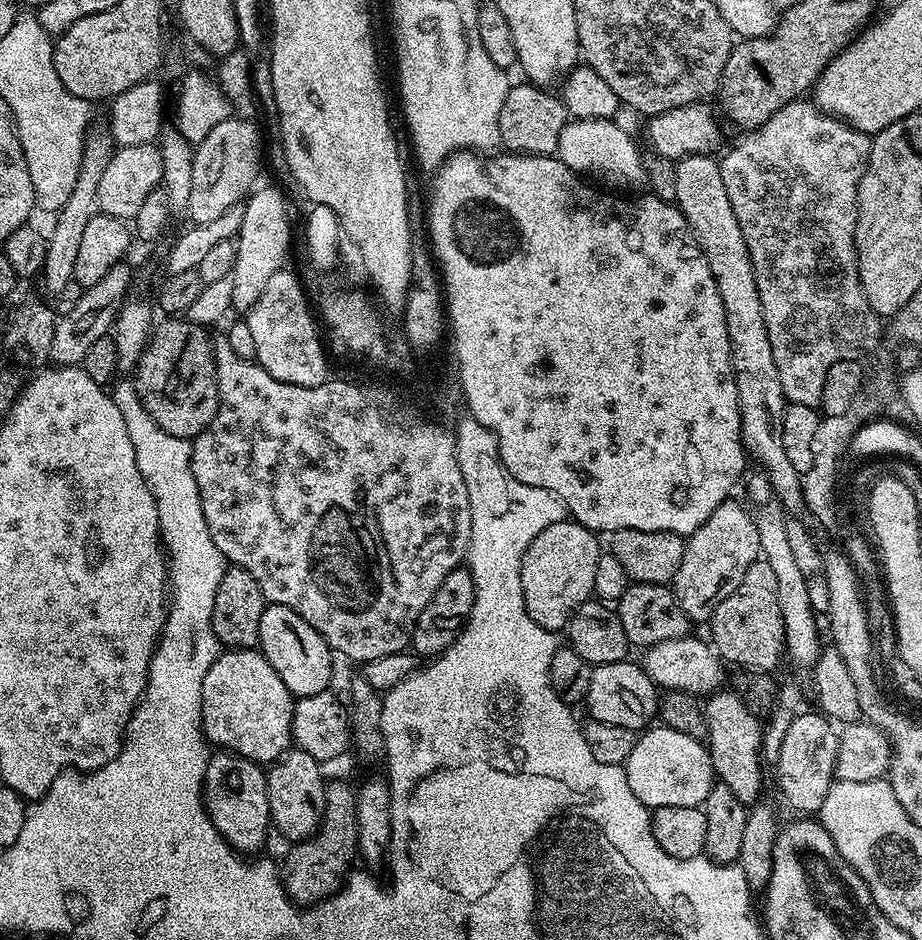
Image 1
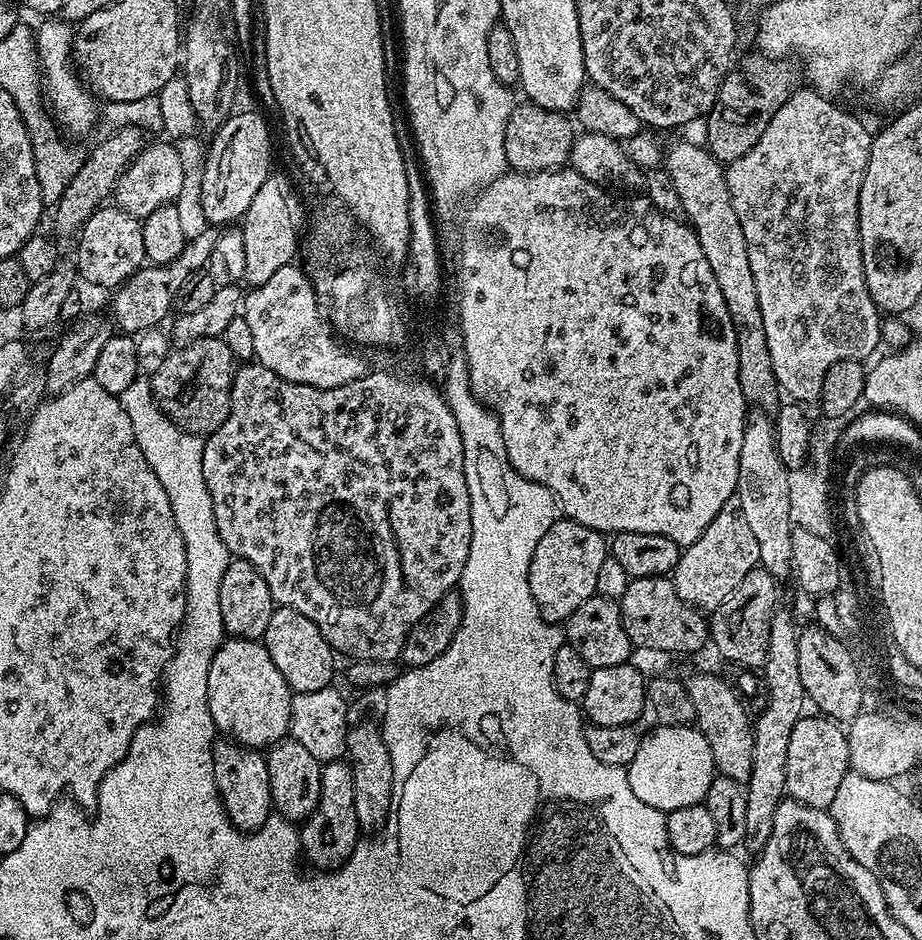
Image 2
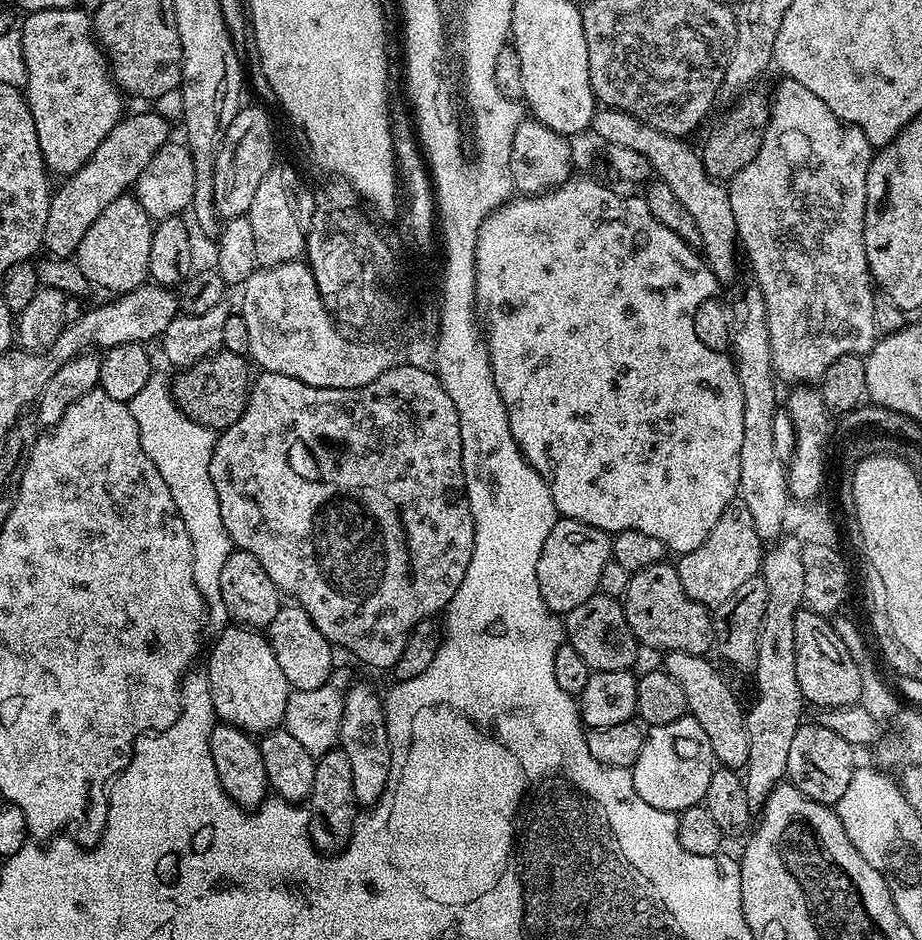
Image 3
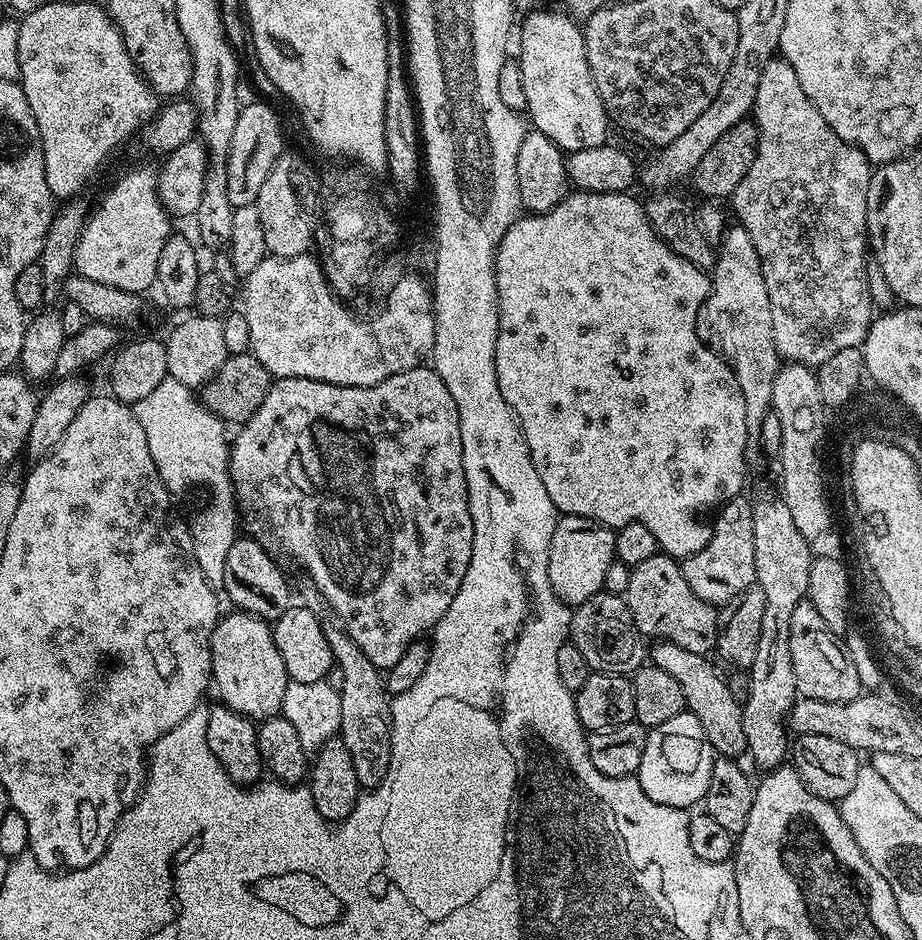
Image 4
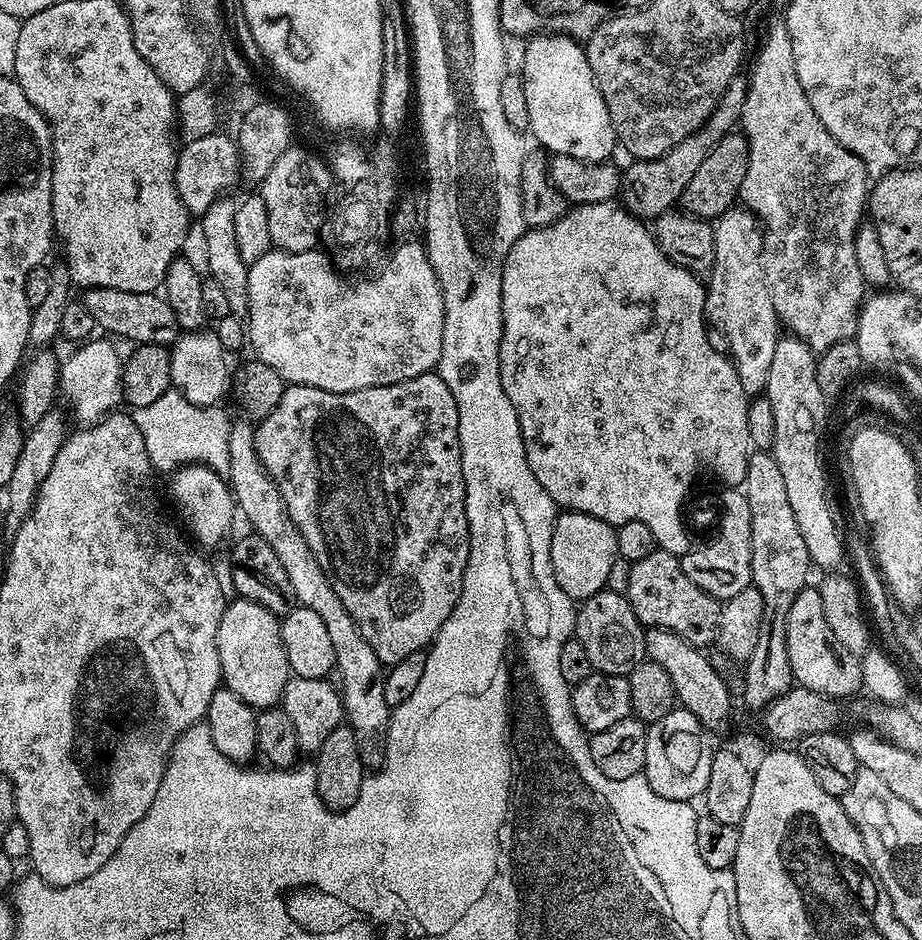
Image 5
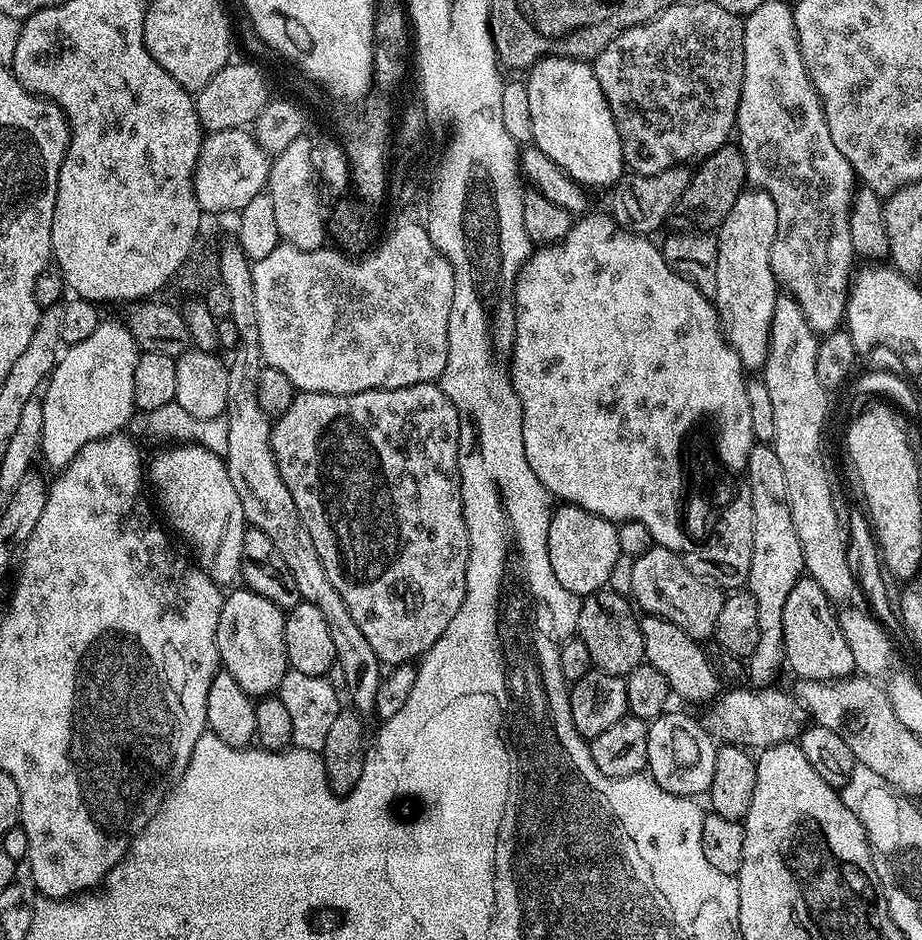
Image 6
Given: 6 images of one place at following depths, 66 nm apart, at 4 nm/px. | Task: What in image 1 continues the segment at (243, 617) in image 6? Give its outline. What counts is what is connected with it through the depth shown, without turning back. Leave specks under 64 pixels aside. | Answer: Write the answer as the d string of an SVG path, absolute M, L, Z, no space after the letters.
M256 648L221 651L202 678L202 722L204 738L220 750L245 756L261 766L271 766L289 751L292 738L294 697L274 666Z

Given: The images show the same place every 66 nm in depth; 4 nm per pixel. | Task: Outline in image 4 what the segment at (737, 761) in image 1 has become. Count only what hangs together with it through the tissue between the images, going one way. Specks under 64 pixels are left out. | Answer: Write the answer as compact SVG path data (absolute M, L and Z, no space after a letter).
M665 640L653 643L650 648L650 663L666 670L666 674L673 676L678 686L682 686L685 709L692 712L698 722L702 722L702 730L706 730L712 751L720 758L736 758L739 752L745 751L746 734L742 730L744 709L734 694L730 694L721 669L715 668L710 661L708 656L682 650L682 646L674 646Z

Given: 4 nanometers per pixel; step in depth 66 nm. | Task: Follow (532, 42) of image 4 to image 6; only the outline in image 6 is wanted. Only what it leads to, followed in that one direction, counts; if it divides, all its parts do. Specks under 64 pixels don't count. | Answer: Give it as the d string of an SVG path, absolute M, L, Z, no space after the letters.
M569 56L543 57L527 73L526 83L530 94L530 118L534 122L534 147L542 150L550 162L562 166L562 170L579 184L594 190L611 189L625 175L626 161L610 106L602 94L602 86L598 86L595 67L589 61L575 60Z

